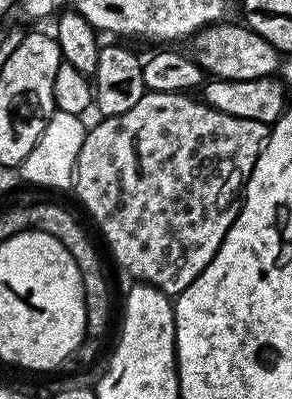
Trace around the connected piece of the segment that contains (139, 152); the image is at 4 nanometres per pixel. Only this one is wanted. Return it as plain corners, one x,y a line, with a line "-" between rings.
150,90
141,99
135,108
123,112
119,116
101,118
94,126
90,125
85,131
83,148
79,148
79,160
77,171
73,174
73,186
77,190
77,198
85,205
85,210
97,221
113,258
133,277
138,283
147,286
156,286
164,294
176,296
182,294
211,264
215,252
219,252
219,244
223,244
223,236
231,228
231,224
237,218
237,211
241,208
241,199
245,192
245,186
249,182
251,172
263,152
266,142
269,141
270,127
258,120
240,119
239,116
228,115
227,112
217,111
200,97
192,98
194,95
189,92
176,94
175,92
159,92

